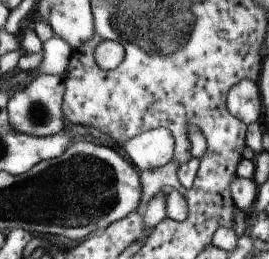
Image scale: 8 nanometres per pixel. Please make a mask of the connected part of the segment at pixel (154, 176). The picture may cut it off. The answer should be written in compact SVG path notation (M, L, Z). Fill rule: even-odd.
M174 162L166 164L164 168L156 168L156 170L146 170L146 172L138 172L140 174L140 206L148 206L150 200L158 194L158 192L166 192L166 190L178 190L180 194L186 192L186 188L180 186L178 182L178 166Z

